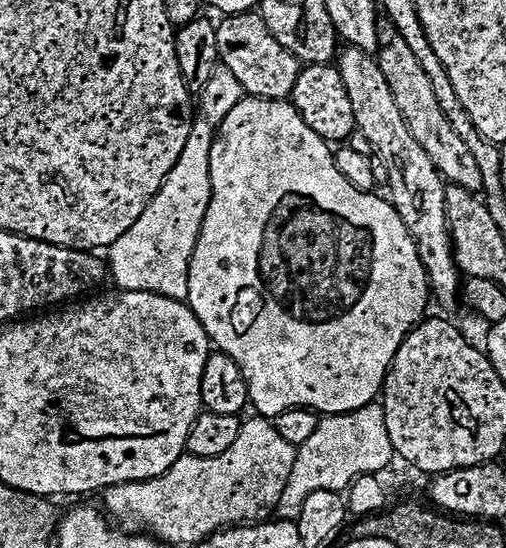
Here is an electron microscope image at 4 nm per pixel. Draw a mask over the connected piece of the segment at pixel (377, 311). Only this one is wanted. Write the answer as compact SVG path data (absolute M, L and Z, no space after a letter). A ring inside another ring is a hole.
M243 96L218 126L210 149L210 199L190 257L185 301L200 320L211 343L221 353L232 356L240 372L244 372L249 405L255 406L259 415L273 416L293 406L305 406L307 410L322 416L343 414L375 401L386 380L390 362L396 356L396 348L400 348L406 333L427 313L428 283L418 249L393 202L383 195L382 198L378 192L357 190L348 184L348 180L344 180L344 176L340 176L340 168L336 168L334 155L326 139L304 124L289 101Z

